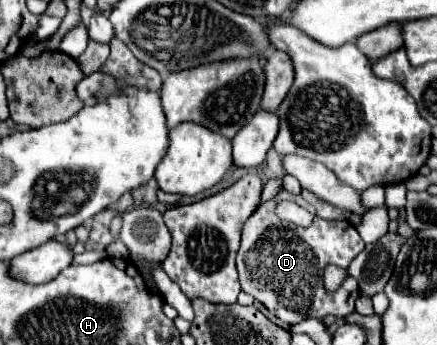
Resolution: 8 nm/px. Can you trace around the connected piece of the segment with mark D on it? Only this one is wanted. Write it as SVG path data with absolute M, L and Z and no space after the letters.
M285 189L277 193L275 199L263 203L243 225L241 245L237 251L237 271L241 289L249 295L253 295L259 303L263 303L269 313L279 317L281 321L295 325L301 323L307 317L323 319L325 315L345 317L355 311L355 299L359 297L357 281L347 275L343 279L339 291L329 293L323 287L323 271L327 265L337 265L341 269L349 269L349 263L353 257L357 257L365 243L359 237L357 229L343 221L323 221L315 217L311 227L299 227L287 221L281 221L275 215L277 201L291 199L305 207L309 213L315 213L313 205L309 205L301 195L293 195Z

